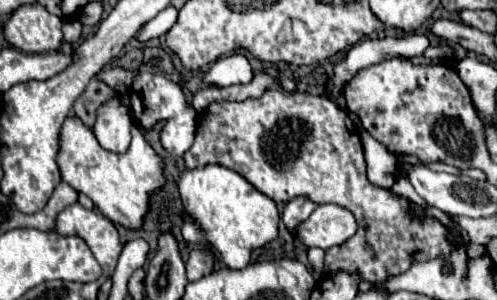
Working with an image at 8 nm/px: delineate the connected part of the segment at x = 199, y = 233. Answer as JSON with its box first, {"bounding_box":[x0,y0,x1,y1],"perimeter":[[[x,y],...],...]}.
{"bounding_box":[178,164,280,268],"perimeter":[[[208,164],[204,168],[184,170],[178,188],[182,204],[190,216],[190,220],[186,220],[182,226],[184,240],[190,244],[212,246],[220,252],[220,258],[228,268],[246,268],[252,252],[278,236],[280,214],[274,200],[258,192],[250,182],[230,168]]]}

